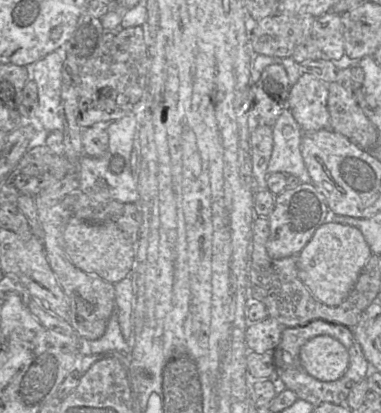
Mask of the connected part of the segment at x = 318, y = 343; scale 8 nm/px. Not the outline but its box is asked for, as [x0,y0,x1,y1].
[299,336,349,381]

